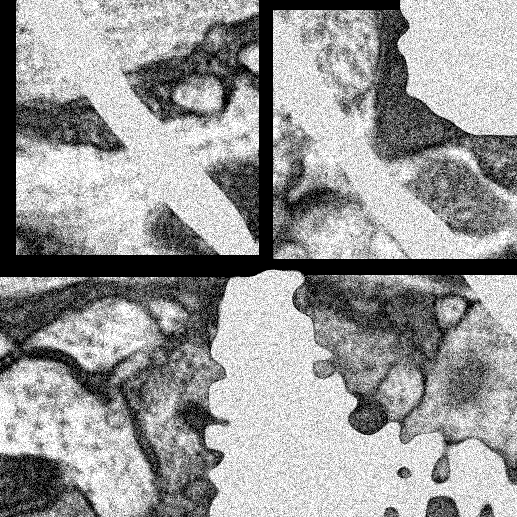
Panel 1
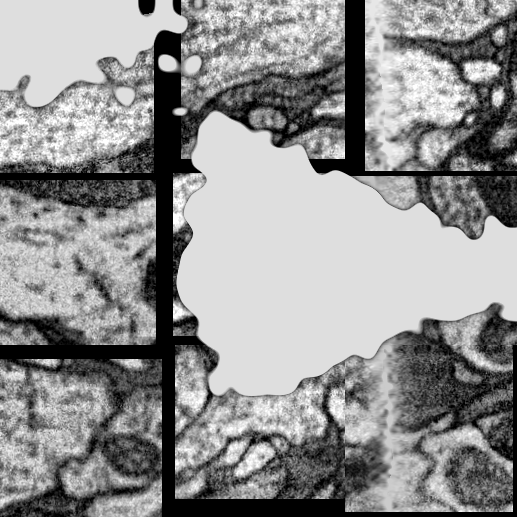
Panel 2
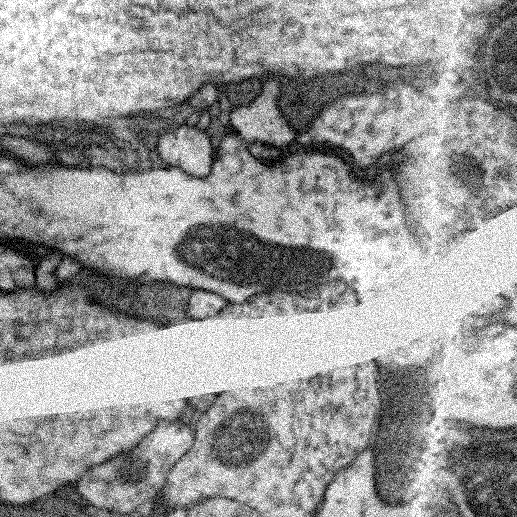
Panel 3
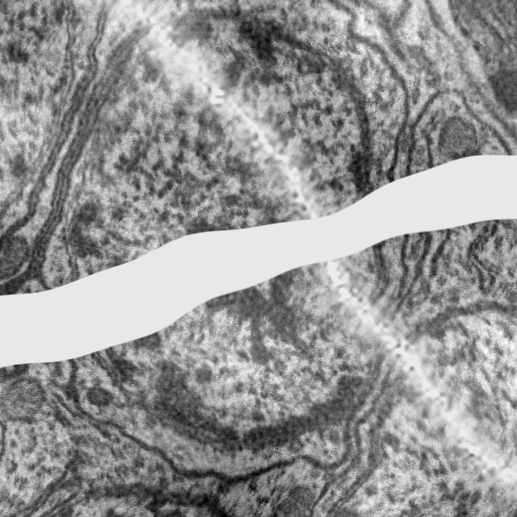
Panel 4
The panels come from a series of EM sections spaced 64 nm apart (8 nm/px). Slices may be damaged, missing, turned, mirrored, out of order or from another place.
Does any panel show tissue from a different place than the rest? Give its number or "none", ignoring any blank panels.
4

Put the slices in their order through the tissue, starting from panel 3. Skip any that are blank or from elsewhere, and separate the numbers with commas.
3, 1, 2

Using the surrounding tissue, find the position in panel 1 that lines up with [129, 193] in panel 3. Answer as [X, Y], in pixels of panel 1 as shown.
[117, 171]

